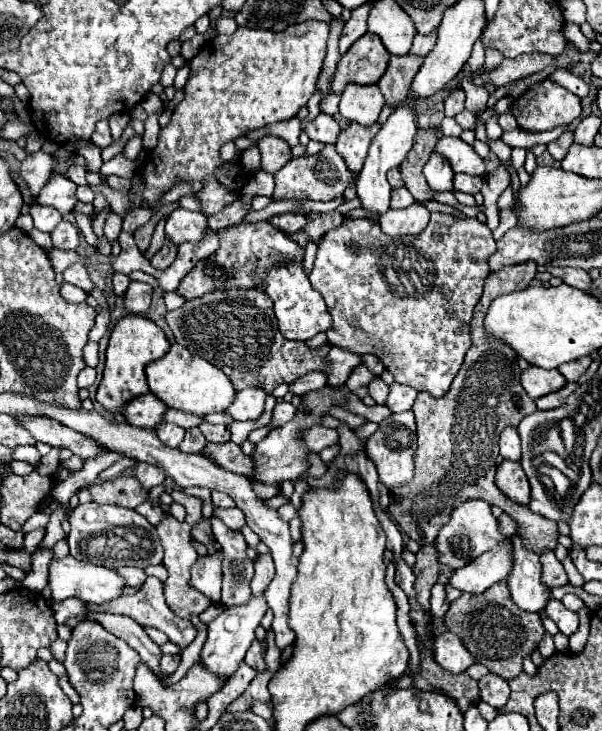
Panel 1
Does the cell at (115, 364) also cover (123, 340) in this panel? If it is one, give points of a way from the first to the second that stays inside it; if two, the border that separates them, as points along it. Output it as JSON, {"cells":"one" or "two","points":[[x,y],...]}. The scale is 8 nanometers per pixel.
{"cells":"one","points":[[122,353]]}

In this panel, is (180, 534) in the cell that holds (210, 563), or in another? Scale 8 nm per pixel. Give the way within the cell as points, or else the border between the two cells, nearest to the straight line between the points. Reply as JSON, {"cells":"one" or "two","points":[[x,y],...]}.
{"cells":"two","points":[[199,555],[198,560],[194,562],[190,570],[190,586],[202,592],[212,602]]}

